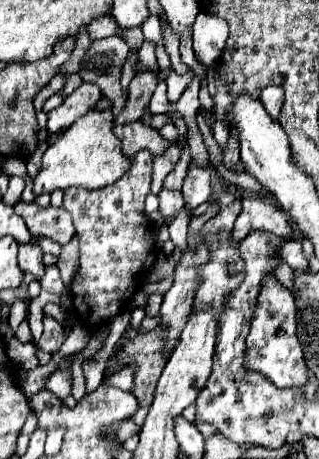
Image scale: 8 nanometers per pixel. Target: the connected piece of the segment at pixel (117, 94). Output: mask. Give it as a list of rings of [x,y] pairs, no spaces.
[[[116,36],[94,40],[80,68],[84,82],[94,82],[100,86],[102,94],[112,102],[112,112],[116,116],[122,112],[128,98],[128,94],[120,86],[122,66],[126,62],[128,50],[128,44]]]

